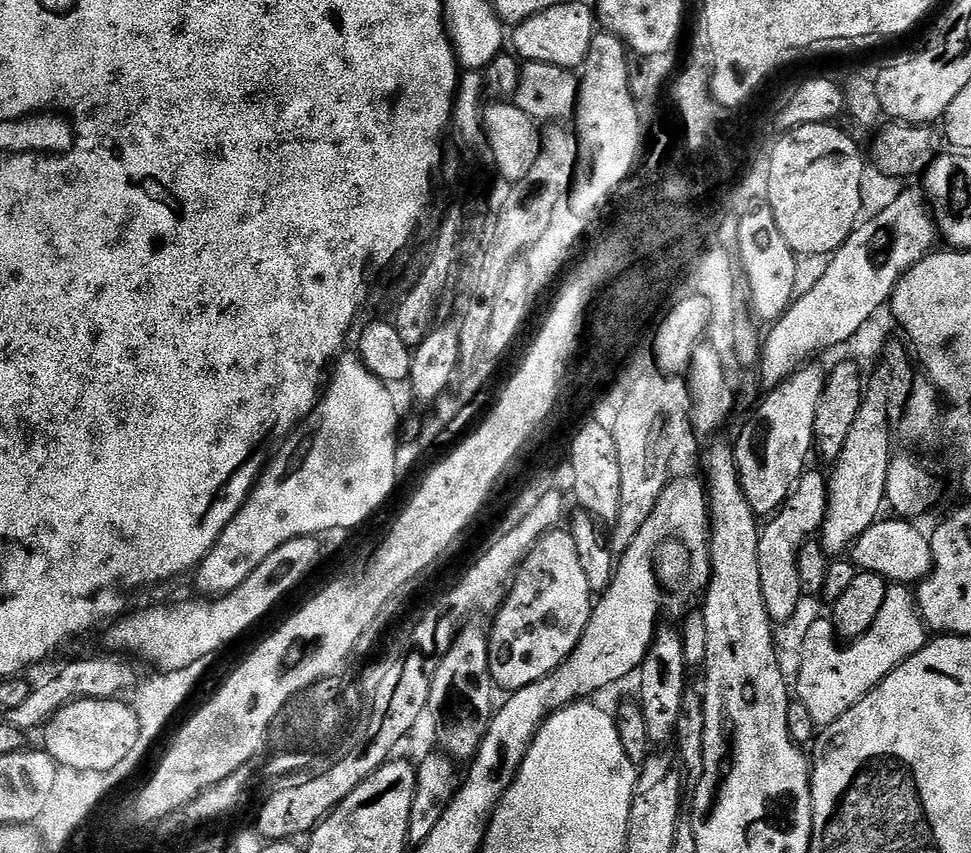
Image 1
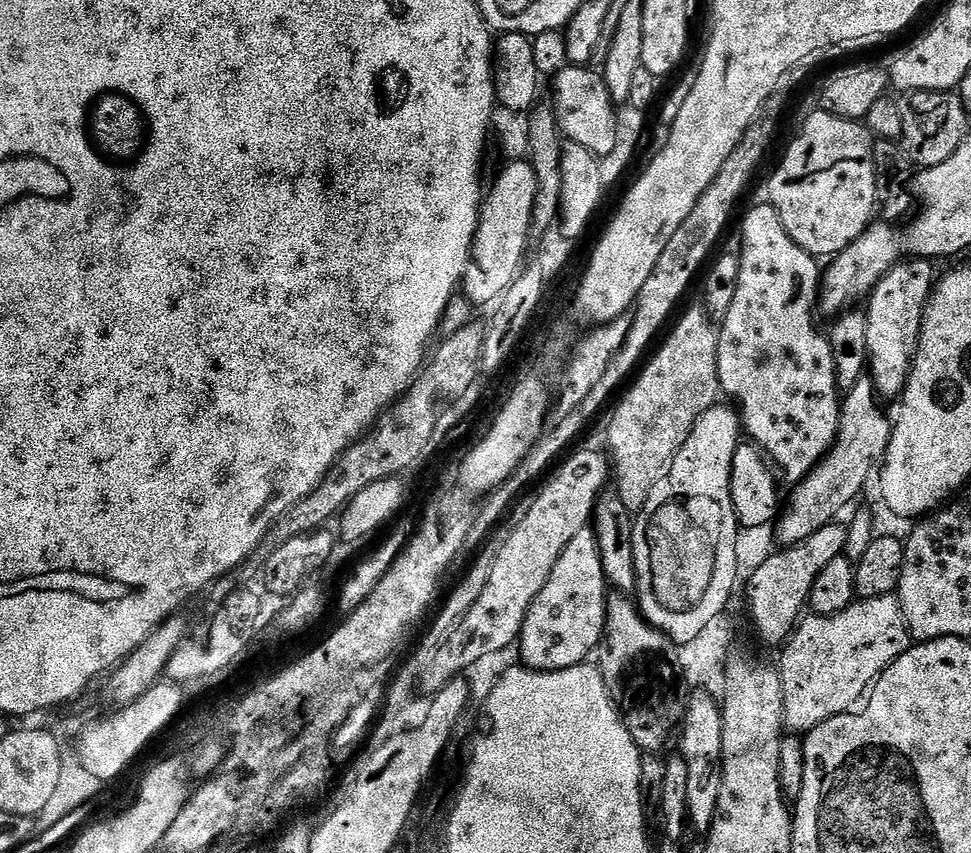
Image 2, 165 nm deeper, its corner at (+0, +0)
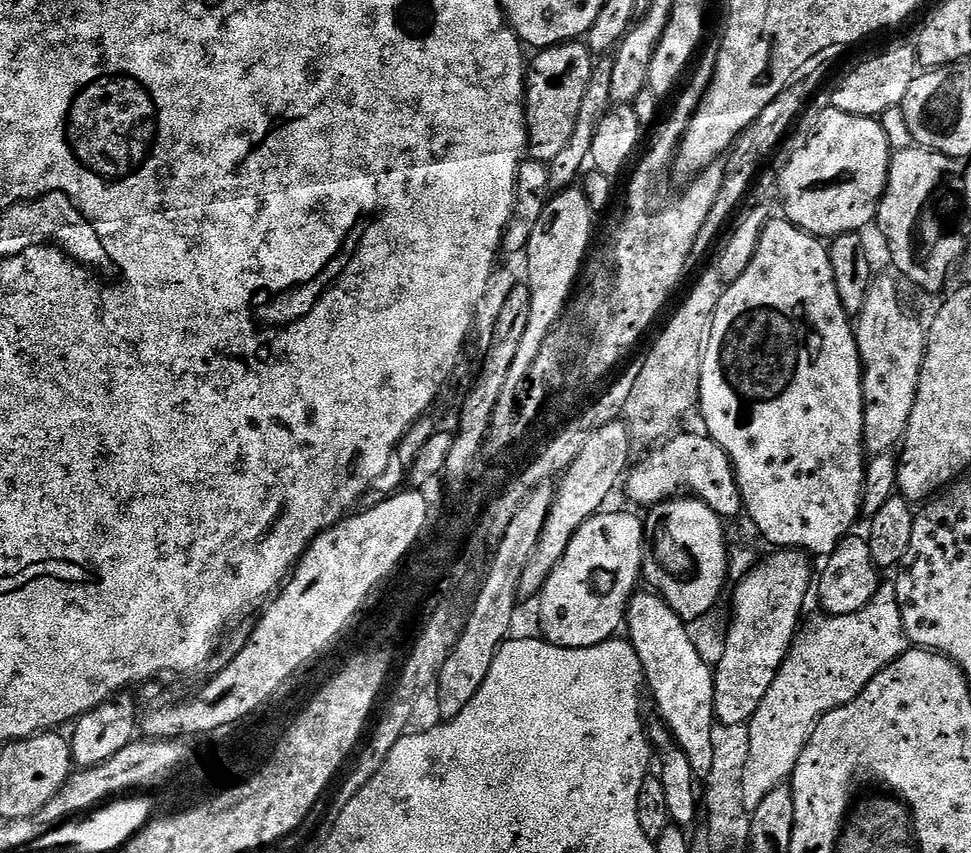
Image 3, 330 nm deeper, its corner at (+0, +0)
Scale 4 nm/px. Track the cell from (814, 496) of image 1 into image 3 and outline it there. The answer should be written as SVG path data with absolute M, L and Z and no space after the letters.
M877 275L866 294L866 306L862 306L860 315L855 317L854 331L864 373L864 451L891 453L903 441L914 410L924 361L926 328L904 305L899 286L888 276Z

